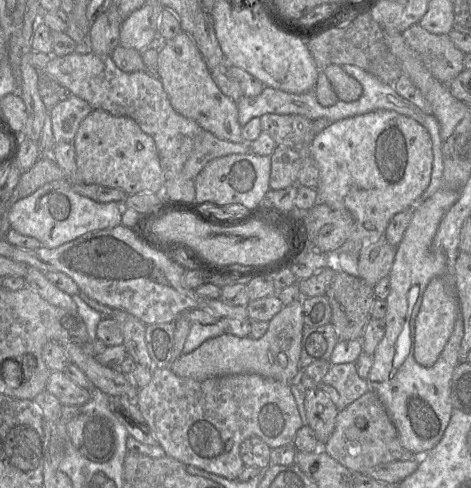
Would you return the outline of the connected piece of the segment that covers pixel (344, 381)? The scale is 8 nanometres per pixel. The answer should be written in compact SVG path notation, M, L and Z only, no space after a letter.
M354 363L332 364L322 383L334 387L345 405L370 390L367 379L361 378Z

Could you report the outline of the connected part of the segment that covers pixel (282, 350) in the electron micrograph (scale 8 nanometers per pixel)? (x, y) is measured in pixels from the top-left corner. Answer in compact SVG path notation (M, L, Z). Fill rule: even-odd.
M303 299L284 306L268 322L266 333L259 339L250 336L222 335L204 341L189 354L174 360L170 369L177 376L203 381L213 377L237 374L257 374L283 383L289 383L300 375L299 359L304 328Z

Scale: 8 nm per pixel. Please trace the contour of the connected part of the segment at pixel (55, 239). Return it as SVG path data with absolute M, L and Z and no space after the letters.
M68 180L49 182L18 200L8 211L10 228L39 240L46 248L57 248L86 233L121 224L122 203L100 203L76 193Z

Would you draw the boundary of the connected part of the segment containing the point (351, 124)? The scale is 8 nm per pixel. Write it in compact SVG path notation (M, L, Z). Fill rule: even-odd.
M375 111L333 122L314 136L309 154L319 170L318 202L332 209L346 209L354 218L352 232L339 249L357 256L363 246L385 237L386 228L394 215L414 209L415 201L431 180L433 154L428 131L415 120L394 111Z

